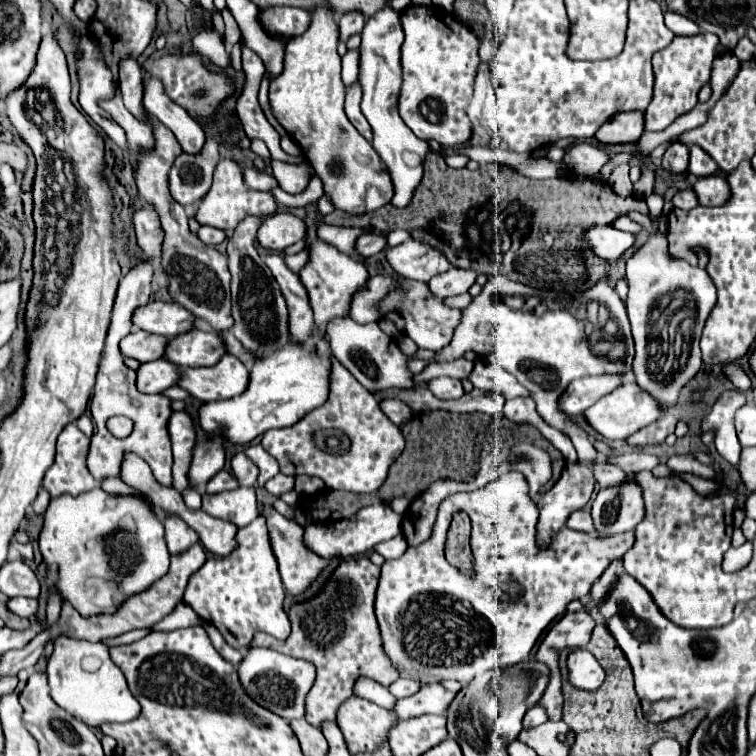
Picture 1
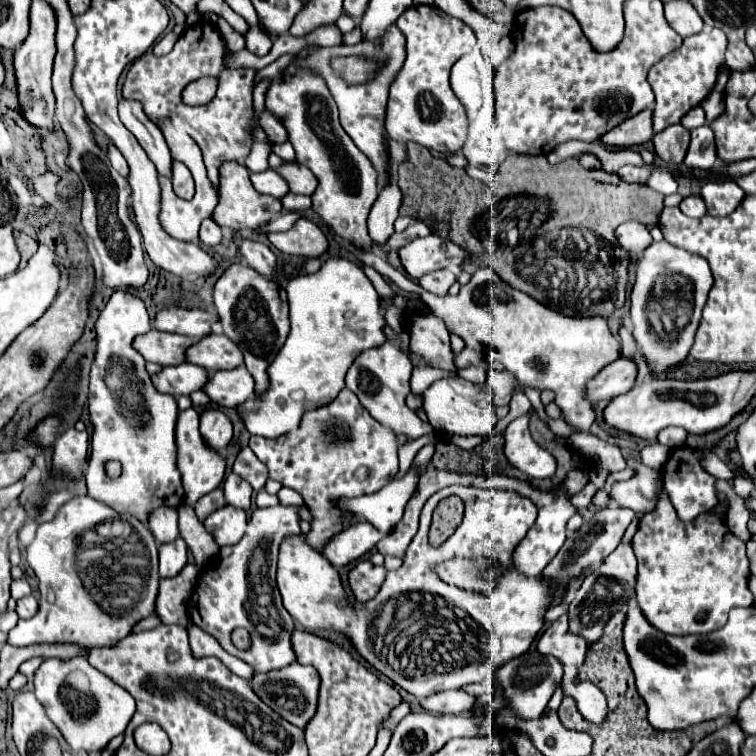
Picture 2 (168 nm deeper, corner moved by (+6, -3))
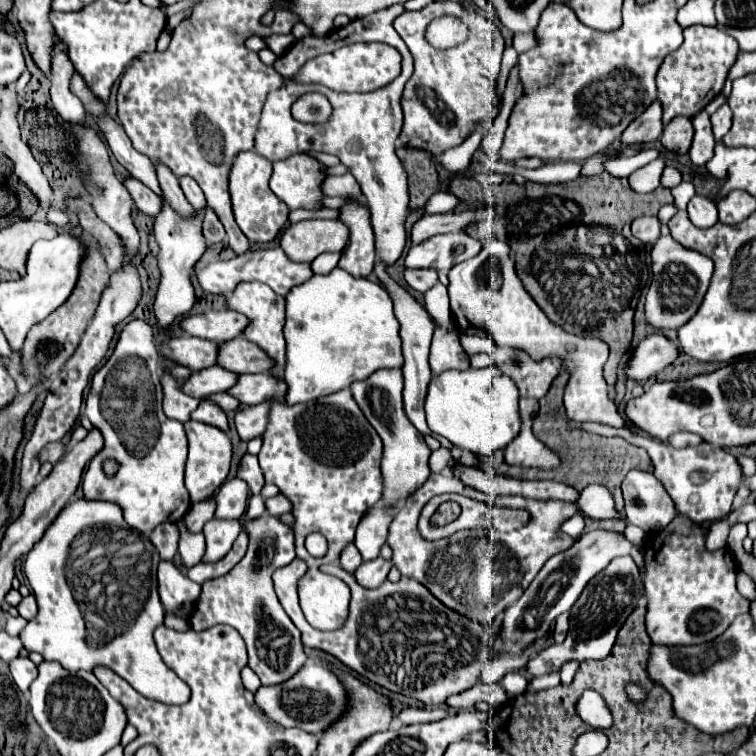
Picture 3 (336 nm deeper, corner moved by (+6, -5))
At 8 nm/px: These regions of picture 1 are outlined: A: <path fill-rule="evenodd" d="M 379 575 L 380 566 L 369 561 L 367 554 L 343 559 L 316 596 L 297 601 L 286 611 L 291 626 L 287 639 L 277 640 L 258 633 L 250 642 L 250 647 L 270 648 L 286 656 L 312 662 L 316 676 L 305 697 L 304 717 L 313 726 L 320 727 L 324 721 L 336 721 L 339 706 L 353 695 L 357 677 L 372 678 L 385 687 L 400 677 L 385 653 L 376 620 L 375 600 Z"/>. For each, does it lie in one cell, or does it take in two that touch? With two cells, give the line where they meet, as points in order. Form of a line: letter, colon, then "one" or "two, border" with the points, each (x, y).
A: one

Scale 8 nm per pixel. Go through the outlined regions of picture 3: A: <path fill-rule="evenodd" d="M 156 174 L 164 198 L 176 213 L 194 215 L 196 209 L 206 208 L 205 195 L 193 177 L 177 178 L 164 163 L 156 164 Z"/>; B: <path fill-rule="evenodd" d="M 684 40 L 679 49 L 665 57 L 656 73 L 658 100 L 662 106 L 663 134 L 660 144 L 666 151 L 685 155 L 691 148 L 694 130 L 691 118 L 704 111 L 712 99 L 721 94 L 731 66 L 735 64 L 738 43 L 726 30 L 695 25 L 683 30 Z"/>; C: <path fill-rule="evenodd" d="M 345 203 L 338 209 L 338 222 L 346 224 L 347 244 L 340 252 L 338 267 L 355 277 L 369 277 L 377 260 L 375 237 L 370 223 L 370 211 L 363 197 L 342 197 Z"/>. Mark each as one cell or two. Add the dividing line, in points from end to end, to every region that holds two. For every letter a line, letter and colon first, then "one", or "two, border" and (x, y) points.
A: two, border (178, 178), (178, 184), (184, 197), (195, 210)
B: two, border (690, 118), (680, 115), (672, 118), (664, 126)
C: one

